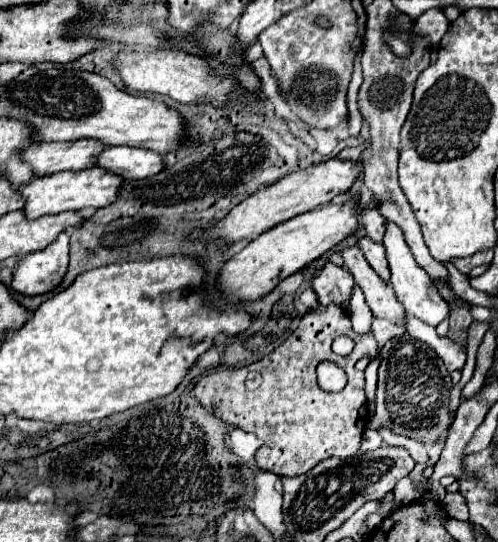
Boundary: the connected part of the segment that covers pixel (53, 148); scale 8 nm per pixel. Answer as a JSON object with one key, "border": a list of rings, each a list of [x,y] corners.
{"border":[[[80,138],[70,142],[42,142],[30,146],[24,152],[24,160],[30,162],[38,176],[46,176],[62,170],[92,168],[104,148],[106,144],[94,138]]]}

